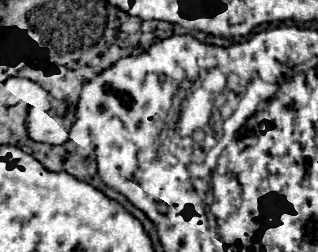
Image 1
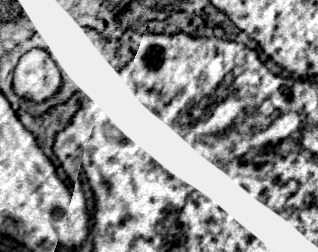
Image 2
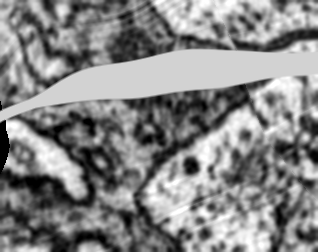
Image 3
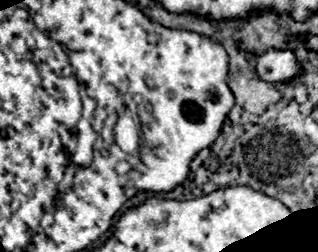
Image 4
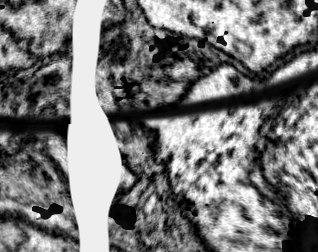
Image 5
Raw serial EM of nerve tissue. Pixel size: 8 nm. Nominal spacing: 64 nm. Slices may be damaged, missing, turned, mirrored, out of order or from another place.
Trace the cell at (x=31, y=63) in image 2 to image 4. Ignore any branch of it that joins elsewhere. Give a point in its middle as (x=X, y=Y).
(x=278, y=65)

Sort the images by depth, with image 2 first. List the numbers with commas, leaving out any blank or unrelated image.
2, 1, 4, 3, 5

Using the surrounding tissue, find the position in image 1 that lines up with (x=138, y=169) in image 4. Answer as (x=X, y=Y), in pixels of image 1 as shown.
(x=203, y=74)

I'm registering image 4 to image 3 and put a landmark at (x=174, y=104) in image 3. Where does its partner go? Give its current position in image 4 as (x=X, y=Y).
(x=230, y=151)

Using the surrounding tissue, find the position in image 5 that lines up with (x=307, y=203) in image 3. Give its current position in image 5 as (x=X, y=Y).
(x=280, y=111)

